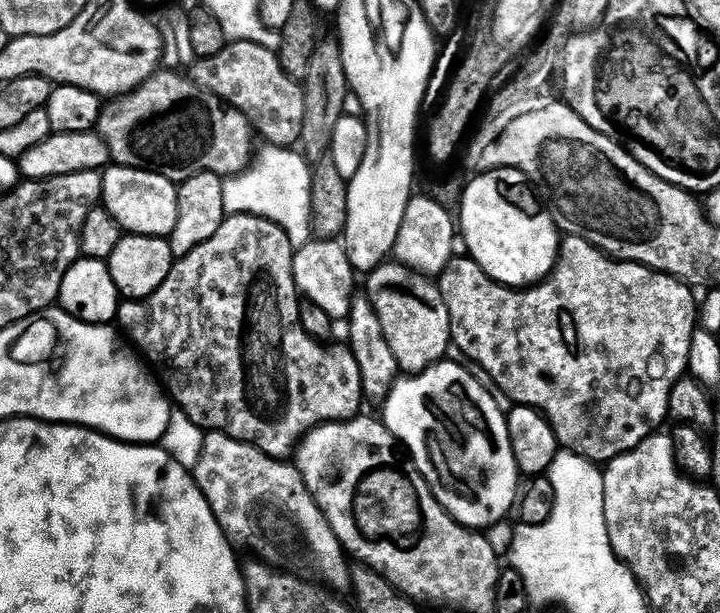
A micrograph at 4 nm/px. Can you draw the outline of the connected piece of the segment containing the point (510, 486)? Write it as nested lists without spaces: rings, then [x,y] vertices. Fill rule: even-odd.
[[[448,363],[433,364],[425,372],[397,379],[383,405],[382,419],[397,441],[408,447],[407,455],[431,485],[437,502],[464,527],[488,530],[491,524],[506,519],[512,507],[517,507],[516,491],[522,473],[512,448],[505,409],[500,409],[499,402],[462,365]]]

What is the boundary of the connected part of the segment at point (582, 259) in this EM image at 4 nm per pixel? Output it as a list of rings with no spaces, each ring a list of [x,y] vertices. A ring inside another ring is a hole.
[[[571,235],[563,237],[560,258],[554,274],[527,290],[507,288],[505,284],[491,280],[482,270],[482,266],[478,266],[478,262],[471,258],[457,259],[449,264],[439,279],[438,288],[450,310],[455,347],[457,349],[460,347],[513,400],[511,402],[513,405],[536,409],[551,424],[561,449],[567,450],[573,456],[586,458],[597,466],[604,466],[609,460],[634,451],[639,444],[643,444],[659,429],[656,427],[663,420],[665,422],[669,419],[668,403],[671,392],[680,380],[685,379],[689,371],[688,359],[692,349],[692,340],[698,331],[698,300],[696,304],[697,293],[685,281],[678,280],[674,276],[667,276],[664,272],[656,272],[653,268],[646,267],[645,264],[629,264],[615,259],[601,252],[584,235]]]

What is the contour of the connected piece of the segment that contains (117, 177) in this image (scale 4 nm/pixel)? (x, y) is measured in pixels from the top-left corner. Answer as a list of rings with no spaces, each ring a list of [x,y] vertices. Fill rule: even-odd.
[[[112,166],[103,173],[103,207],[125,233],[133,236],[172,236],[178,222],[178,188],[157,172]]]

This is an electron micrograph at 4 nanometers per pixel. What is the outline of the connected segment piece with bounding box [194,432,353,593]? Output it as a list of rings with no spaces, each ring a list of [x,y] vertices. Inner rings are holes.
[[[208,432],[200,460],[194,467],[194,475],[197,486],[210,502],[218,522],[224,527],[224,533],[233,545],[241,549],[249,548],[256,555],[253,557],[285,574],[295,574],[302,580],[319,582],[337,593],[352,588],[353,569],[348,566],[349,557],[338,542],[330,522],[324,517],[324,511],[316,505],[316,499],[310,494],[295,463],[267,456],[253,444],[244,444],[224,432]]]

